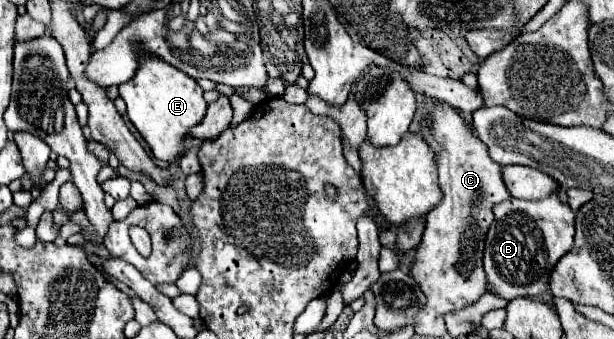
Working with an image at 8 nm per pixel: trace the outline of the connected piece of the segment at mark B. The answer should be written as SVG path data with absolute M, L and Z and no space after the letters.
M554 190L548 198L542 200L518 200L508 198L508 202L500 202L494 206L494 222L486 234L486 248L484 248L484 272L488 282L496 288L498 296L506 300L514 300L518 296L534 298L548 290L548 278L554 270L556 262L572 248L574 238L574 212L568 204L560 200L558 190Z

